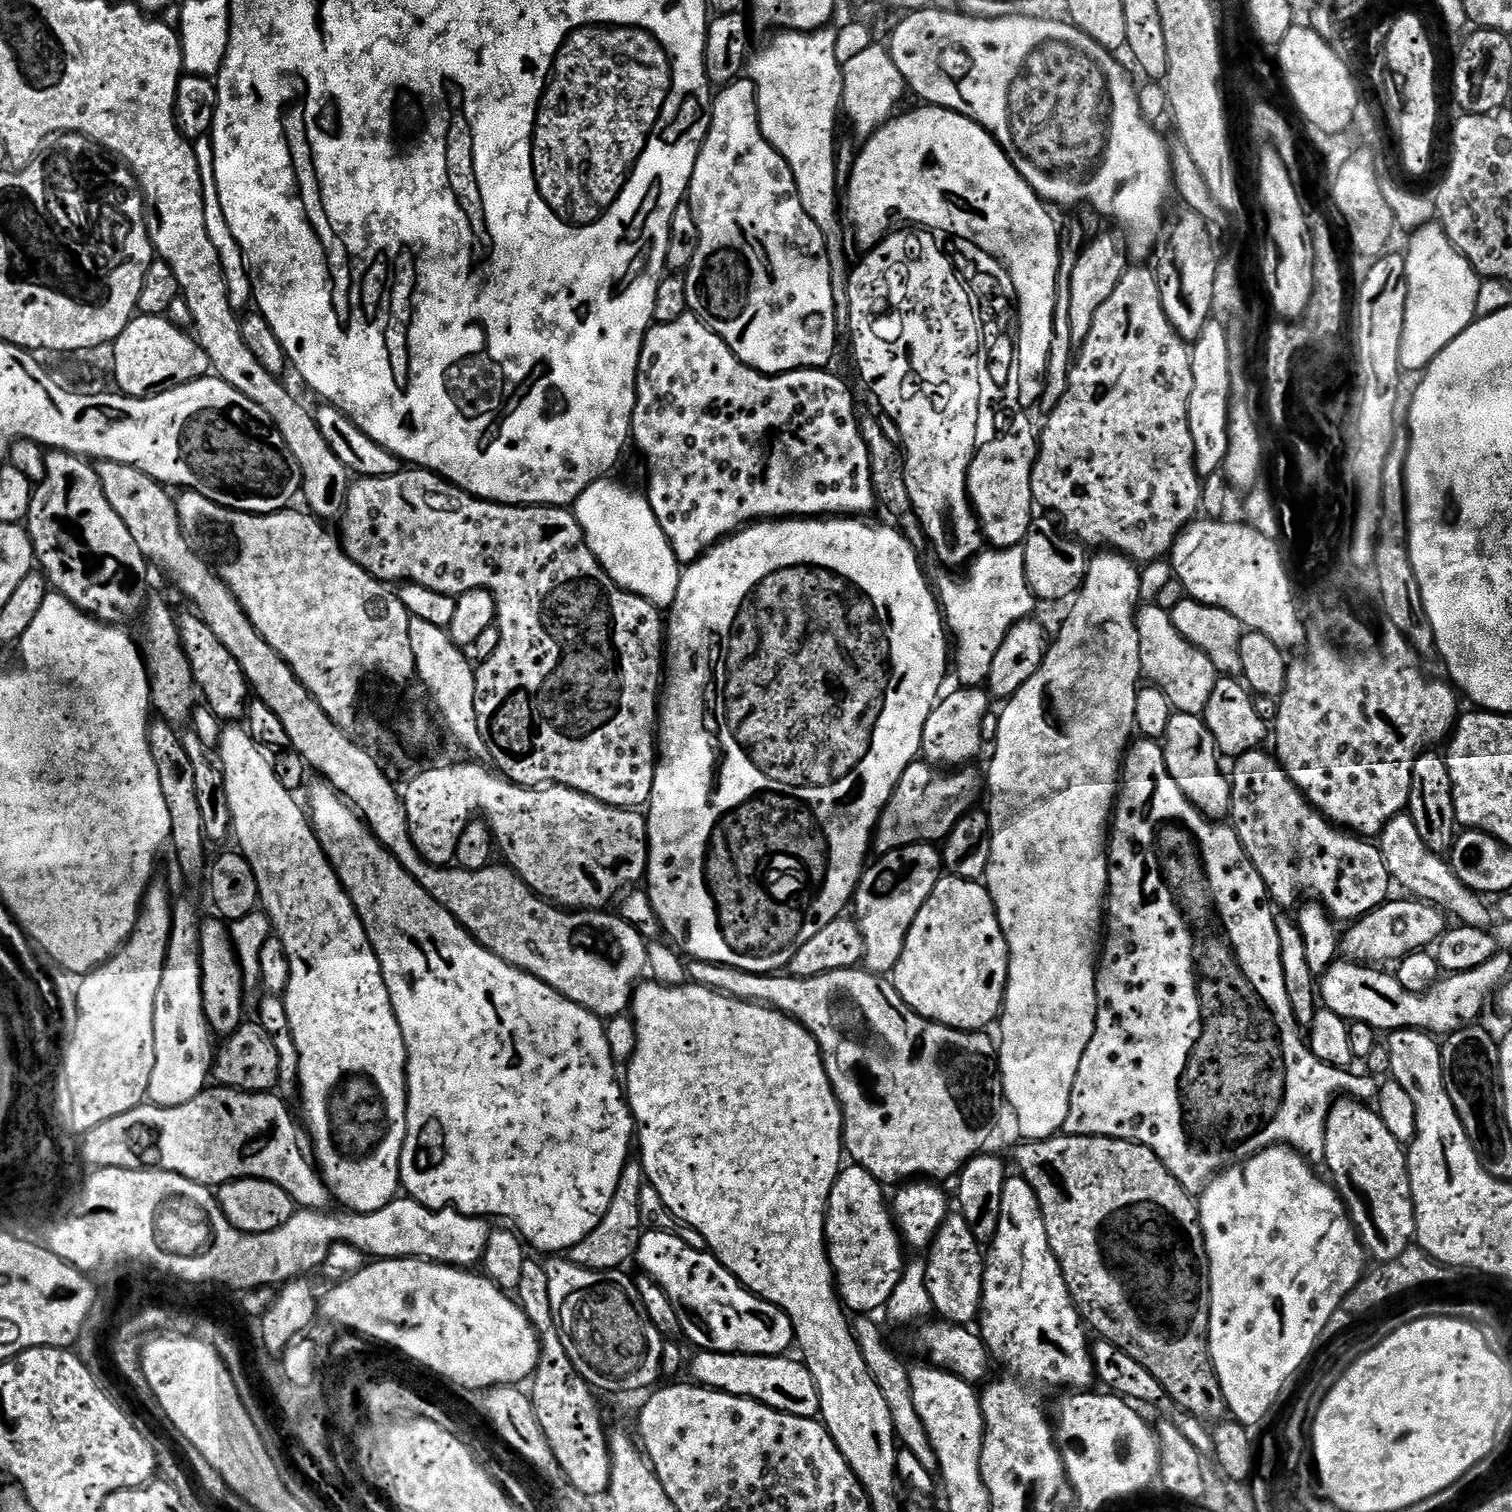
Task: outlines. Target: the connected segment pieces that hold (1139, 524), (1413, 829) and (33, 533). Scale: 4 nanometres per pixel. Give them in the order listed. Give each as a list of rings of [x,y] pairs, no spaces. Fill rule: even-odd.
[[[1132,266],[1125,271],[1114,294],[1110,294],[1110,298],[1106,298],[1106,302],[1098,309],[1098,314],[1094,314],[1094,326],[1090,326],[1090,334],[1075,353],[1066,394],[1058,402],[1057,408],[1047,413],[1048,421],[1044,428],[1042,424],[1042,431],[1038,436],[1038,451],[1032,471],[1032,498],[1039,507],[1041,504],[1044,508],[1053,508],[1063,527],[1089,549],[1119,552],[1121,556],[1145,566],[1152,561],[1165,559],[1181,532],[1197,519],[1201,511],[1202,477],[1196,472],[1194,438],[1190,434],[1188,421],[1190,390],[1194,390],[1192,354],[1186,341],[1178,335],[1174,326],[1170,326],[1166,310],[1162,310],[1160,283],[1156,281],[1155,271],[1151,267],[1144,267],[1148,266]]]
[[[1401,814],[1385,826],[1378,837],[1378,847],[1388,867],[1391,883],[1405,888],[1409,897],[1422,900],[1425,904],[1435,904],[1441,912],[1449,917],[1457,916],[1461,925],[1469,928],[1491,929],[1492,912],[1483,904],[1481,893],[1471,892],[1454,874],[1451,863],[1443,855],[1427,848],[1412,817]]]
[[[49,451],[46,478],[33,491],[26,529],[33,543],[35,561],[51,587],[64,595],[81,612],[100,623],[122,626],[143,613],[148,601],[146,570],[148,563],[126,524],[115,513],[102,492],[95,467],[70,452]]]

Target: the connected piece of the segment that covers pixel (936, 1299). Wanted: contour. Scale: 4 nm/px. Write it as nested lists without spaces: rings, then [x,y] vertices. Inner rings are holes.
[[[959,1212],[949,1213],[929,1247],[926,1259],[927,1289],[935,1313],[940,1314],[939,1317],[947,1323],[965,1326],[973,1323],[980,1313],[986,1258],[980,1241],[974,1238],[963,1215]]]

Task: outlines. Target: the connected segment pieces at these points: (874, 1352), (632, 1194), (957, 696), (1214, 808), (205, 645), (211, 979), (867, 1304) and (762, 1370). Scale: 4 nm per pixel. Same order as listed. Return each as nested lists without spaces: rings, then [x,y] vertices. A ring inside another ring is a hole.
[[[860,1318],[857,1320],[860,1321],[855,1321],[854,1324],[856,1341],[862,1350],[862,1358],[870,1370],[874,1382],[878,1382],[878,1390],[882,1390],[882,1398],[886,1398],[886,1406],[890,1406],[890,1418],[894,1422],[897,1441],[906,1450],[911,1450],[917,1456],[918,1462],[922,1462],[922,1466],[926,1466],[926,1470],[935,1473],[937,1471],[936,1455],[930,1446],[930,1438],[926,1434],[926,1426],[922,1426],[922,1422],[914,1410],[914,1394],[910,1386],[909,1365],[904,1365],[888,1349],[888,1344],[884,1341],[883,1330],[872,1321],[872,1318]]]
[[[630,1162],[624,1167],[618,1190],[614,1198],[610,1198],[610,1210],[606,1210],[602,1222],[598,1222],[598,1226],[594,1226],[594,1230],[590,1230],[590,1234],[586,1234],[582,1242],[578,1242],[578,1246],[568,1249],[566,1259],[570,1263],[591,1272],[614,1272],[623,1269],[624,1263],[635,1257],[644,1228],[638,1207],[638,1194],[645,1183],[644,1170],[639,1163]]]
[[[961,687],[948,693],[932,709],[923,727],[923,759],[938,768],[960,768],[969,764],[984,748],[982,721],[991,711],[992,698],[983,687]]]
[[[1176,712],[1170,718],[1170,726],[1166,726],[1166,734],[1162,738],[1162,747],[1164,750],[1164,761],[1166,770],[1170,770],[1170,778],[1178,782],[1178,790],[1186,794],[1186,798],[1196,809],[1213,822],[1220,822],[1225,819],[1232,811],[1232,785],[1229,777],[1220,769],[1222,757],[1216,750],[1214,734],[1210,734],[1207,722],[1203,715],[1195,716],[1190,713]]]
[[[195,611],[179,613],[180,645],[184,647],[186,658],[190,662],[190,670],[196,679],[196,685],[200,687],[203,703],[222,722],[236,722],[245,715],[250,703],[250,689],[248,679],[242,670],[242,666],[234,659],[234,654],[218,642],[218,637],[202,617]]]
[[[205,919],[200,925],[200,966],[202,968],[202,1006],[206,1010],[206,1022],[217,1037],[227,1038],[245,1023],[244,975],[240,971],[240,961],[236,946],[232,942],[229,925],[223,919]]]
[[[847,1165],[841,1169],[835,1180],[827,1202],[827,1218],[824,1220],[825,1244],[828,1245],[828,1258],[831,1262],[833,1276],[836,1279],[837,1293],[841,1303],[853,1313],[872,1314],[872,1311],[883,1309],[900,1281],[906,1256],[903,1256],[904,1244],[895,1225],[895,1219],[889,1208],[885,1189],[880,1181],[860,1165]]]
[[[700,1350],[692,1360],[691,1379],[697,1385],[712,1388],[715,1392],[725,1392],[741,1396],[747,1400],[757,1400],[779,1412],[794,1414],[798,1418],[817,1419],[820,1414],[820,1395],[810,1374],[808,1365],[799,1359],[791,1360],[791,1355],[747,1356],[745,1352],[710,1352]]]

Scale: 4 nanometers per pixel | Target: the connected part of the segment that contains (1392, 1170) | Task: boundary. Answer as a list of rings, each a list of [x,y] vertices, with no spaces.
[[[1351,1098],[1337,1099],[1328,1112],[1322,1164],[1328,1167],[1327,1175],[1344,1199],[1352,1225],[1373,1261],[1396,1260],[1413,1247],[1416,1211],[1410,1190],[1406,1148],[1394,1134],[1390,1134],[1390,1130],[1386,1130],[1386,1122],[1382,1122],[1375,1107]]]

